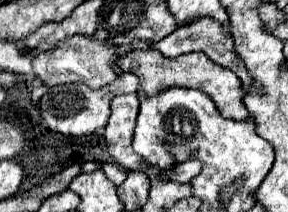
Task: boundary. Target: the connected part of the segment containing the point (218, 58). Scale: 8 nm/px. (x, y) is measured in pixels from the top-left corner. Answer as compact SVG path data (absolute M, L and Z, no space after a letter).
M201 19L178 28L168 37L165 37L165 39L157 43L152 43L151 46L161 51L165 57L171 59L192 52L205 53L205 55L207 55L211 61L215 61L217 65L221 65L221 67L229 67L229 69L241 79L241 83L243 83L243 93L247 95L251 89L255 89L255 83L253 83L253 79L249 79L249 71L245 71L243 61L239 59L239 55L237 55L235 49L233 49L233 37L227 35L225 31L221 31L221 29L223 29L223 27L221 27L217 21Z

